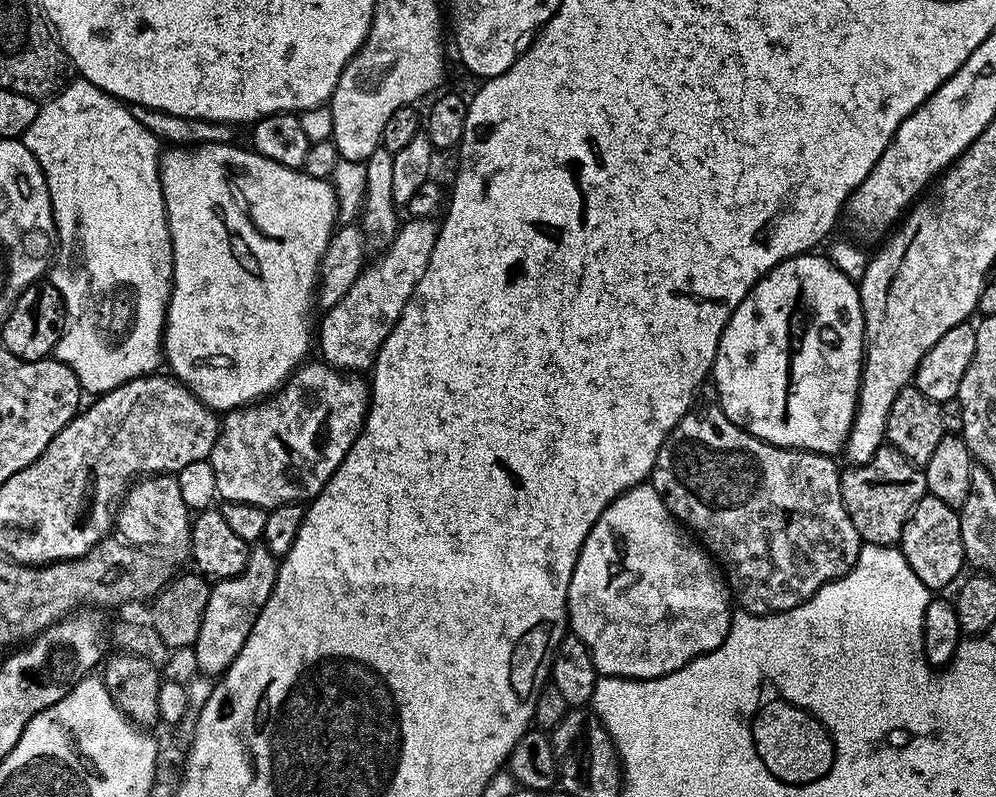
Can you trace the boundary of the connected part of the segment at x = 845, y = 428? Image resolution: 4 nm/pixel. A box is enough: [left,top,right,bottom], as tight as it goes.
[710,255,864,454]

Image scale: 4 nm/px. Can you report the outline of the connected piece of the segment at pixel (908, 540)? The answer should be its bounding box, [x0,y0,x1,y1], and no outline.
[898,495,966,590]

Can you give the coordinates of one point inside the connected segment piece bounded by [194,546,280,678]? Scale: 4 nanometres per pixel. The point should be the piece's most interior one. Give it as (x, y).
(235, 603)

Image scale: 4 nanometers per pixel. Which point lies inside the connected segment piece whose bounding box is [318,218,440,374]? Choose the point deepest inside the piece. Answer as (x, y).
(350, 334)

